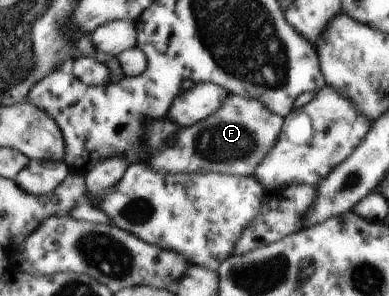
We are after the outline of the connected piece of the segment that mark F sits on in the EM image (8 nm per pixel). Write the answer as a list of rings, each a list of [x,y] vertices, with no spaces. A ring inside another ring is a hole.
[[[228,93],[222,105],[209,117],[178,132],[159,149],[146,164],[166,174],[223,173],[239,177],[251,176],[256,166],[275,146],[282,133],[284,117],[272,113],[254,98]]]

